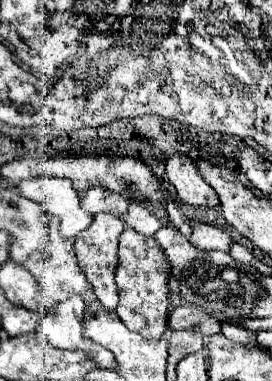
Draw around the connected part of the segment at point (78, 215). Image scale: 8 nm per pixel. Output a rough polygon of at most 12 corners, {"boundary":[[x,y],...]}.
{"boundary":[[25,178],[17,188],[77,236],[93,222],[67,178]]}

